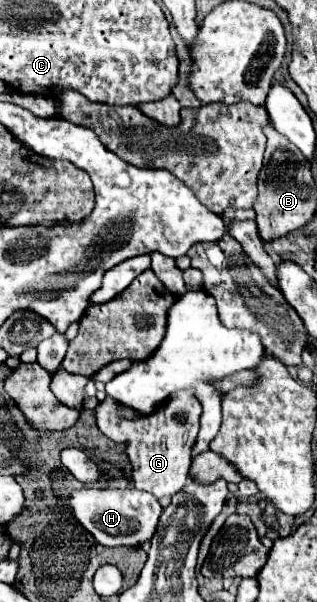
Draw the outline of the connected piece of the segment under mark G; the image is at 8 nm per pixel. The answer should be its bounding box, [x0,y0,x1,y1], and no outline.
[95,389,201,499]

